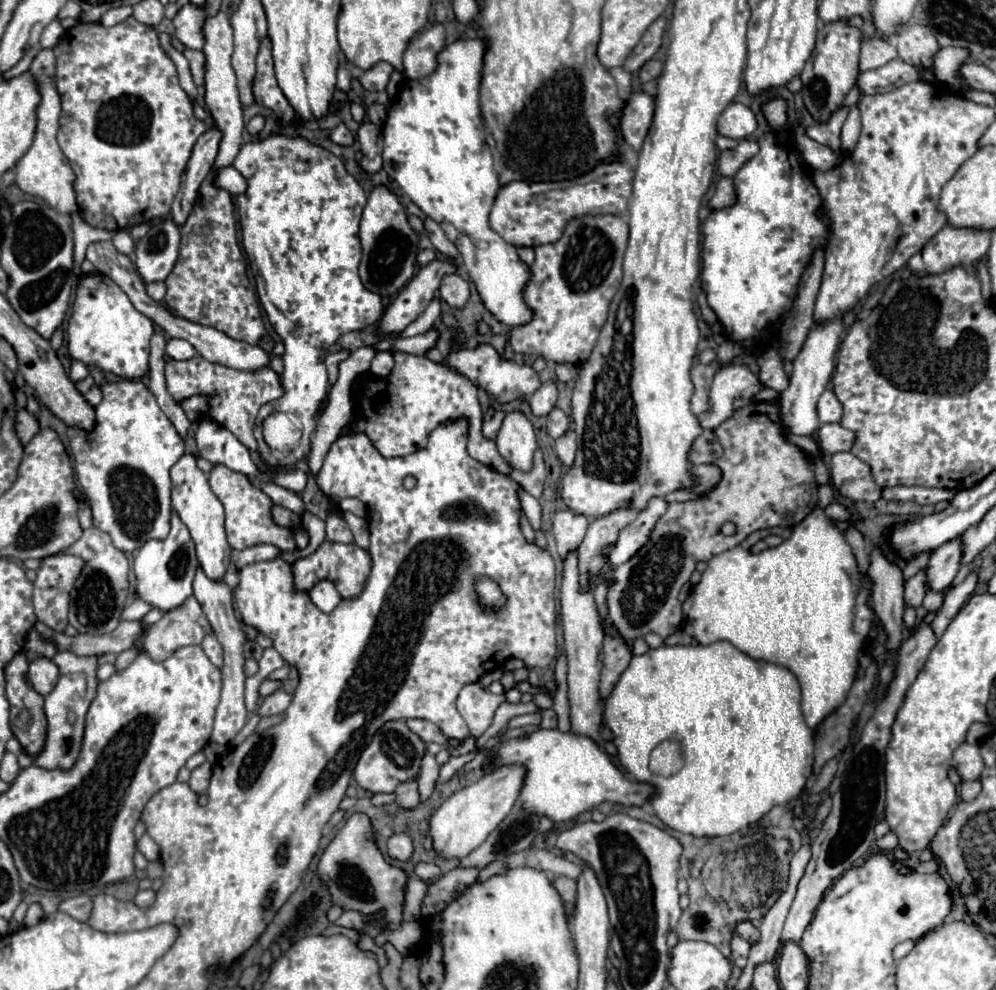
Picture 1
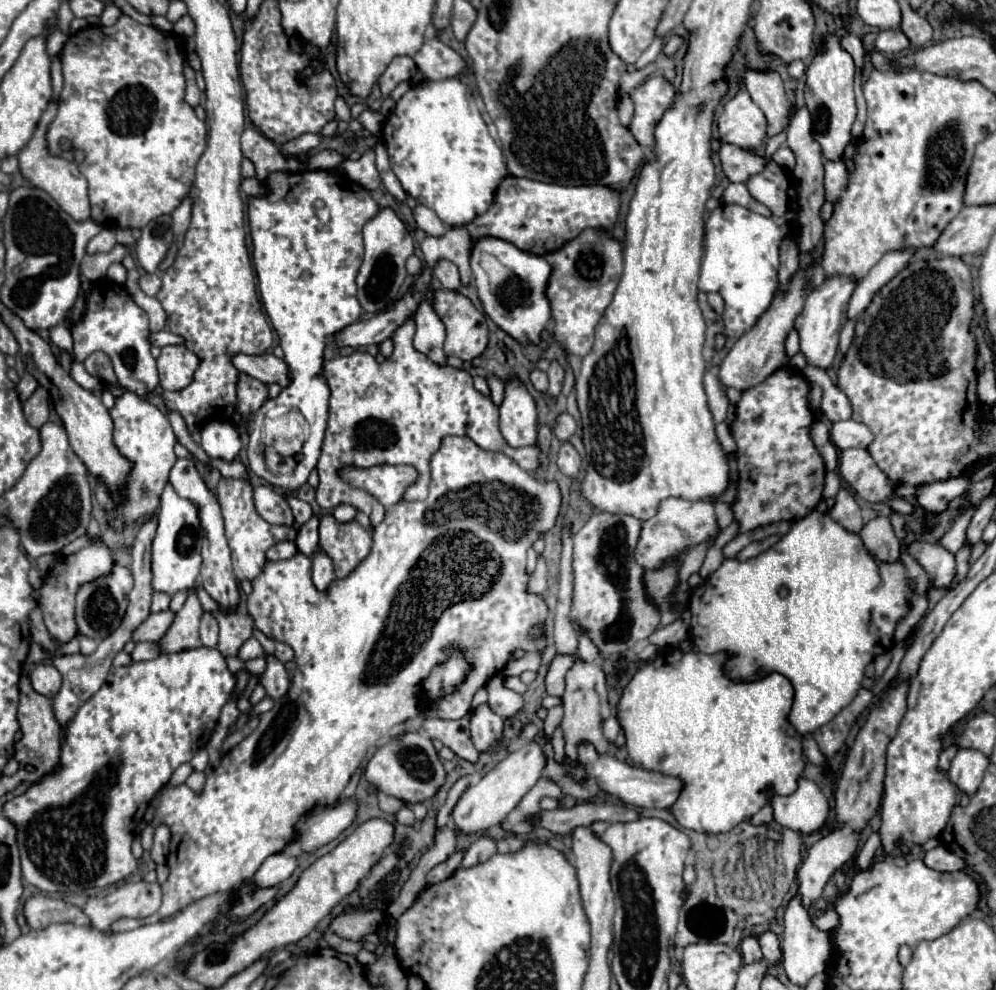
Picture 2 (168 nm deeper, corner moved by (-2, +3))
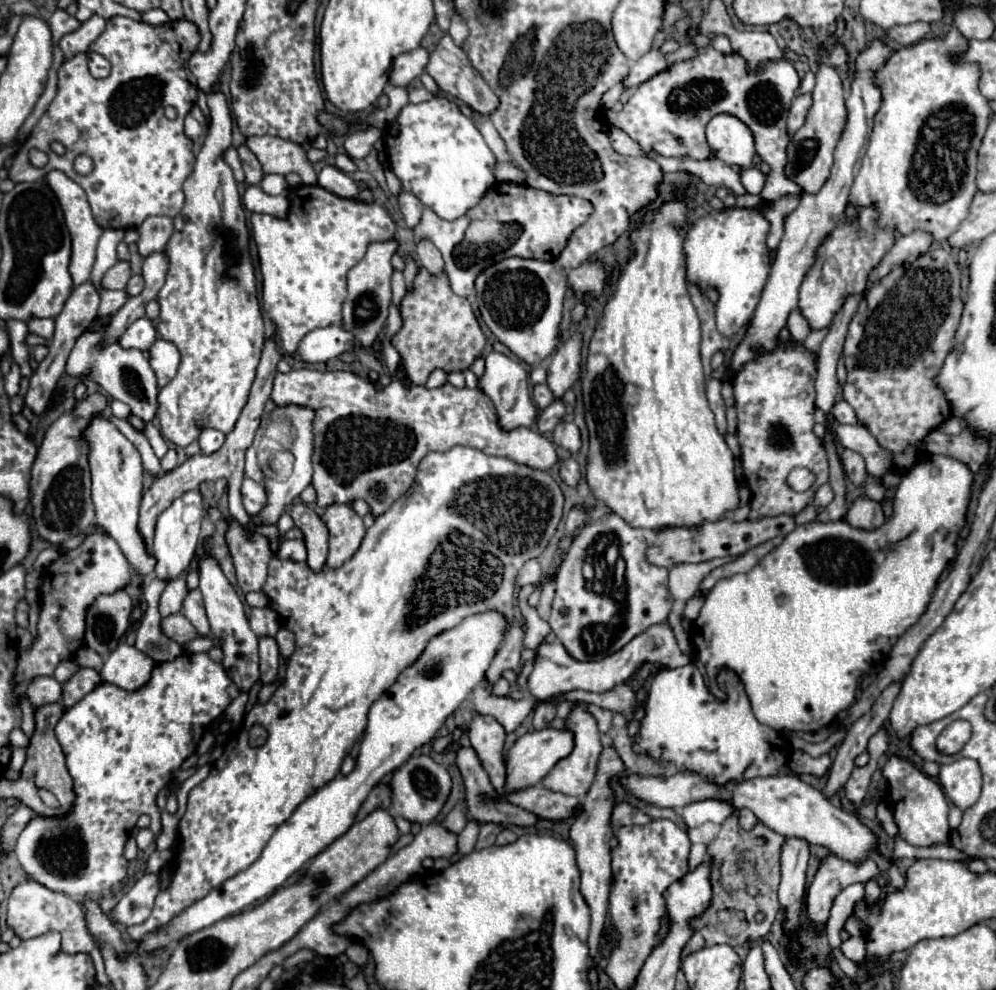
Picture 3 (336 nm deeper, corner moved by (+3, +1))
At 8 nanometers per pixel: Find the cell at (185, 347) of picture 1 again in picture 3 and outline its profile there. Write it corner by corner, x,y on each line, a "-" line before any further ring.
142,317
138,321
134,321
124,335
120,337
120,345
124,349
140,349
140,351
148,351
152,347
152,343
156,341
156,329
152,325
150,319

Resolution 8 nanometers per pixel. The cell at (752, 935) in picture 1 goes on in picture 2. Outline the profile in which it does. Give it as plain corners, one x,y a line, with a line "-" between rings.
765,931
757,939
761,943
763,957
769,961
769,965
779,965
781,963
781,947
779,947
781,941
779,941
779,937
773,931

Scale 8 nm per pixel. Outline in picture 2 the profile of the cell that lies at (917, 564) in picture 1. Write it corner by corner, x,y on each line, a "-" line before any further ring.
969,505
967,511
965,511
965,515
961,515
961,517
955,521
955,525
951,527
951,531
941,539
941,545
947,547
951,553
957,553
957,551
963,547
965,535
967,535
967,527
969,527
969,521
971,521
975,509
977,509
977,505

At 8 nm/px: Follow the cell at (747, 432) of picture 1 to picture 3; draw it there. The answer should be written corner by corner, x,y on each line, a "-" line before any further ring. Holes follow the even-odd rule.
792,341
792,345
780,343
770,353
760,353
756,361
746,363
742,371
738,371
732,379
734,397
736,397
736,413
738,413
738,443
742,449
742,467
748,487
752,491
750,499
750,521
762,517
776,517
776,515
798,515
806,505
812,505
816,489
828,481
828,459
822,441
814,435
814,379
816,379
816,355
808,353
800,343
-
794,467
806,467
816,475
816,483
804,491
796,493
786,483
788,473

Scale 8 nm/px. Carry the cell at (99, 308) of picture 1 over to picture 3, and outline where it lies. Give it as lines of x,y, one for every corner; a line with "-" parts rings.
112,315
98,317
96,319
98,329
84,331
76,339
76,345
74,345
74,349
68,357
68,363
66,363
66,373
72,377
90,377
102,389
106,389
110,393
110,397
126,403
134,415
138,415
144,421
152,421
156,415
156,407
158,407
156,375
154,375
148,359
142,355
142,351
124,349
124,347
118,347
118,343
104,343
102,335
106,333
110,319
112,319

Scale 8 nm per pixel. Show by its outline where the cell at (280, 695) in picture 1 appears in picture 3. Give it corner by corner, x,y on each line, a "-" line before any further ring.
260,639
260,681
262,685
274,683
278,677
278,645
274,639

